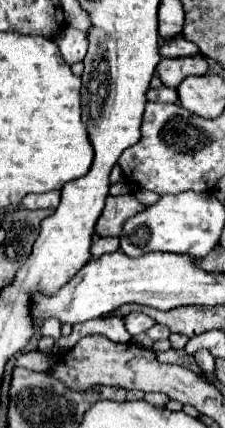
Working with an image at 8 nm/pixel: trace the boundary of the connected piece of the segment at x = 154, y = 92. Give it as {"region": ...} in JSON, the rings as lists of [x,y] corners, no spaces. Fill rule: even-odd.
{"region":[[[169,87],[151,89],[151,91],[147,93],[147,99],[149,99],[149,101],[161,101],[161,103],[177,103],[177,101],[179,101],[177,91],[175,91],[175,89],[169,89]]]}

